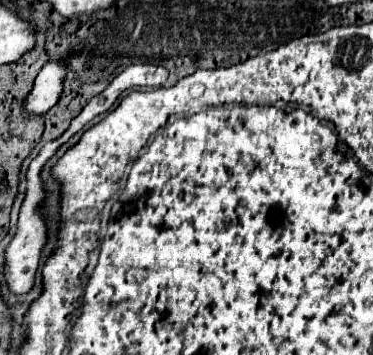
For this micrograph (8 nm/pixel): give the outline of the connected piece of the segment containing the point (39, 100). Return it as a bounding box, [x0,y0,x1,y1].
[24,59,66,115]

